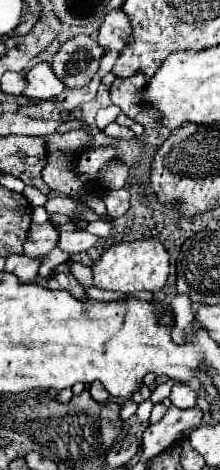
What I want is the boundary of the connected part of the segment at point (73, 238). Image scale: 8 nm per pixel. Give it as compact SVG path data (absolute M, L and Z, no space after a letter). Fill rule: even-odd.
M62 231L60 233L60 243L58 247L68 251L68 253L80 253L80 251L88 251L90 247L96 245L100 237L88 233L88 231Z

